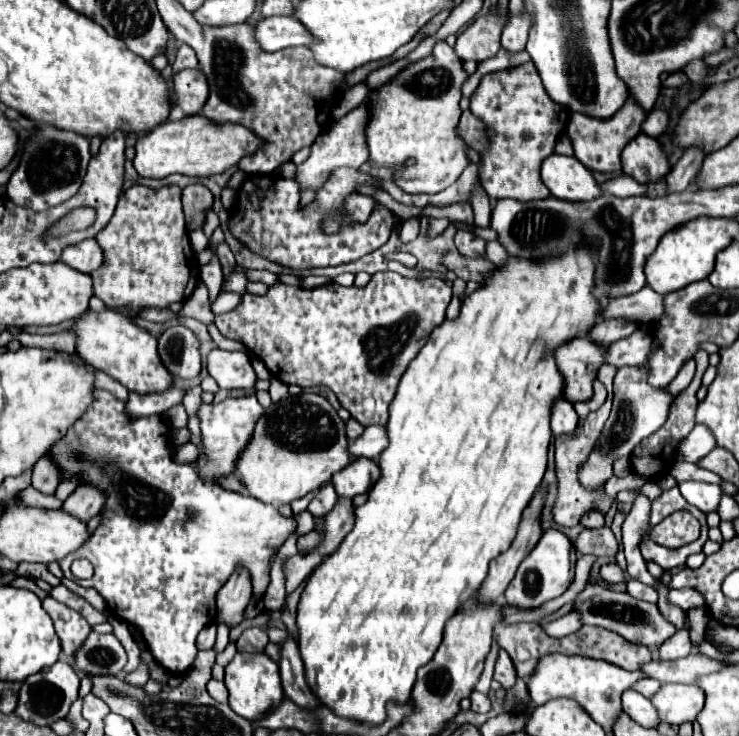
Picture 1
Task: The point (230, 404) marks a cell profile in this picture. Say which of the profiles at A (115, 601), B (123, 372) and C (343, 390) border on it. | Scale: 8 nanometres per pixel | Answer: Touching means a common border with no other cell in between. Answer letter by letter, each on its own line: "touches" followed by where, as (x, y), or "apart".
A: touches (202, 478)
B: apart
C: apart

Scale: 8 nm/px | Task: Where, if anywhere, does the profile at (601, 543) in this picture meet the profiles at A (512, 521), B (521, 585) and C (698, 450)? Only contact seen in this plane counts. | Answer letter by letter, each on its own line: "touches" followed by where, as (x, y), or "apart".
A: apart
B: touches (575, 549)
C: apart

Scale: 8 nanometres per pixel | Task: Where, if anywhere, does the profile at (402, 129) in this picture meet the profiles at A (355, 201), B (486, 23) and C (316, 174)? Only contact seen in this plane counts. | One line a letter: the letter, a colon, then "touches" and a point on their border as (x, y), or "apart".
A: apart
B: touches (458, 55)
C: touches (364, 128)

